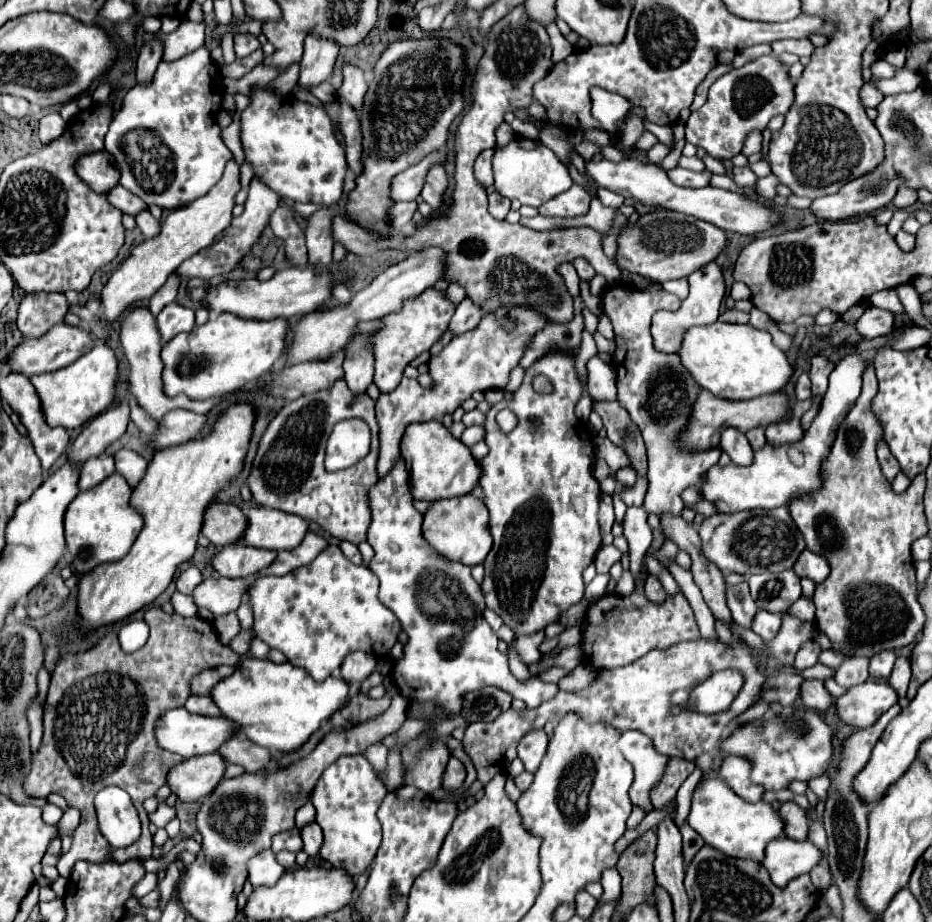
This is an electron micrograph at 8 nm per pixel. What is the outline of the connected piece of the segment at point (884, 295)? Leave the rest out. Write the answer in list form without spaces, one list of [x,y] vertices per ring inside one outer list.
[[[887,289],[887,291],[879,291],[875,295],[871,295],[871,305],[873,307],[881,307],[881,309],[887,309],[891,313],[903,313],[903,305],[899,303],[897,295],[893,289]]]

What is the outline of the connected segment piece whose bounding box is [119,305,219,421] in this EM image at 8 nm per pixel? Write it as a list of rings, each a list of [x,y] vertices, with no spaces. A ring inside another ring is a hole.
[[[137,305],[133,309],[129,309],[125,315],[123,315],[123,321],[121,321],[121,329],[119,329],[119,341],[121,341],[121,347],[125,351],[125,357],[131,365],[131,371],[129,371],[129,379],[131,379],[131,389],[139,401],[139,405],[153,417],[153,419],[161,419],[167,411],[171,409],[177,409],[177,407],[185,407],[185,409],[191,409],[195,413],[207,413],[211,411],[211,407],[219,401],[219,399],[207,399],[207,401],[189,401],[185,395],[177,395],[177,397],[167,397],[163,395],[161,391],[161,371],[163,371],[163,363],[161,363],[161,357],[159,357],[159,351],[161,351],[161,335],[157,331],[157,321],[155,321],[155,315],[143,307],[143,305]]]

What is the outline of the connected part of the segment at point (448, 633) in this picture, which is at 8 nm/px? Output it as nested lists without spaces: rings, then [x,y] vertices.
[[[403,459],[397,461],[393,471],[387,475],[387,479],[383,477],[371,487],[369,501],[371,501],[373,521],[367,531],[367,541],[375,551],[373,563],[369,563],[369,569],[373,567],[373,575],[381,583],[379,601],[397,615],[403,631],[409,635],[409,641],[403,649],[403,659],[393,665],[393,683],[399,687],[399,693],[405,697],[405,701],[409,705],[421,705],[421,703],[435,705],[435,713],[431,713],[427,717],[417,717],[409,709],[407,719],[441,723],[441,721],[461,713],[463,695],[467,695],[467,691],[477,691],[477,689],[483,689],[489,685],[509,691],[515,699],[523,699],[528,708],[539,707],[539,703],[545,701],[545,695],[547,695],[547,699],[553,699],[559,693],[559,687],[555,683],[543,683],[537,676],[532,676],[527,683],[519,683],[511,675],[507,654],[497,649],[499,638],[491,631],[487,621],[483,619],[483,611],[485,611],[483,593],[481,593],[479,583],[475,583],[475,579],[471,577],[469,567],[463,563],[455,563],[455,561],[441,557],[421,537],[423,515],[413,507],[413,497],[409,493],[407,471],[405,471]]]

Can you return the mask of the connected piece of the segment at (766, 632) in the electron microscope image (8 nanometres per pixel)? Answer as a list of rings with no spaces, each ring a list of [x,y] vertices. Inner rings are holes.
[[[759,609],[759,611],[755,613],[755,619],[753,619],[753,623],[751,623],[751,629],[753,629],[763,641],[775,637],[775,633],[779,631],[779,627],[781,627],[781,615],[775,615],[775,613],[769,613],[769,611],[763,611],[763,609]]]

